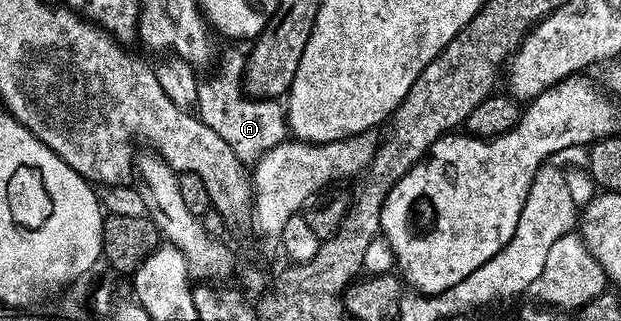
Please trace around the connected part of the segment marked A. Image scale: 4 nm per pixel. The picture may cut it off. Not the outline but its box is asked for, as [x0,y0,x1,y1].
[197,48,289,162]

